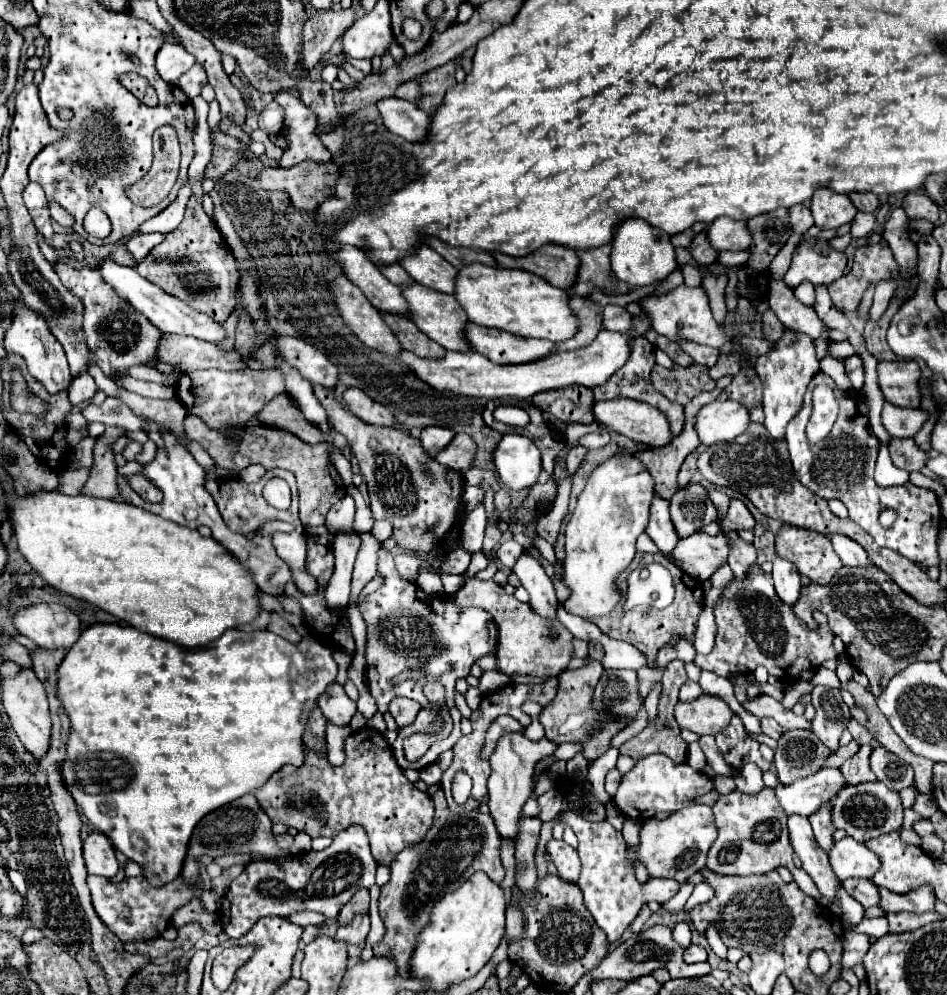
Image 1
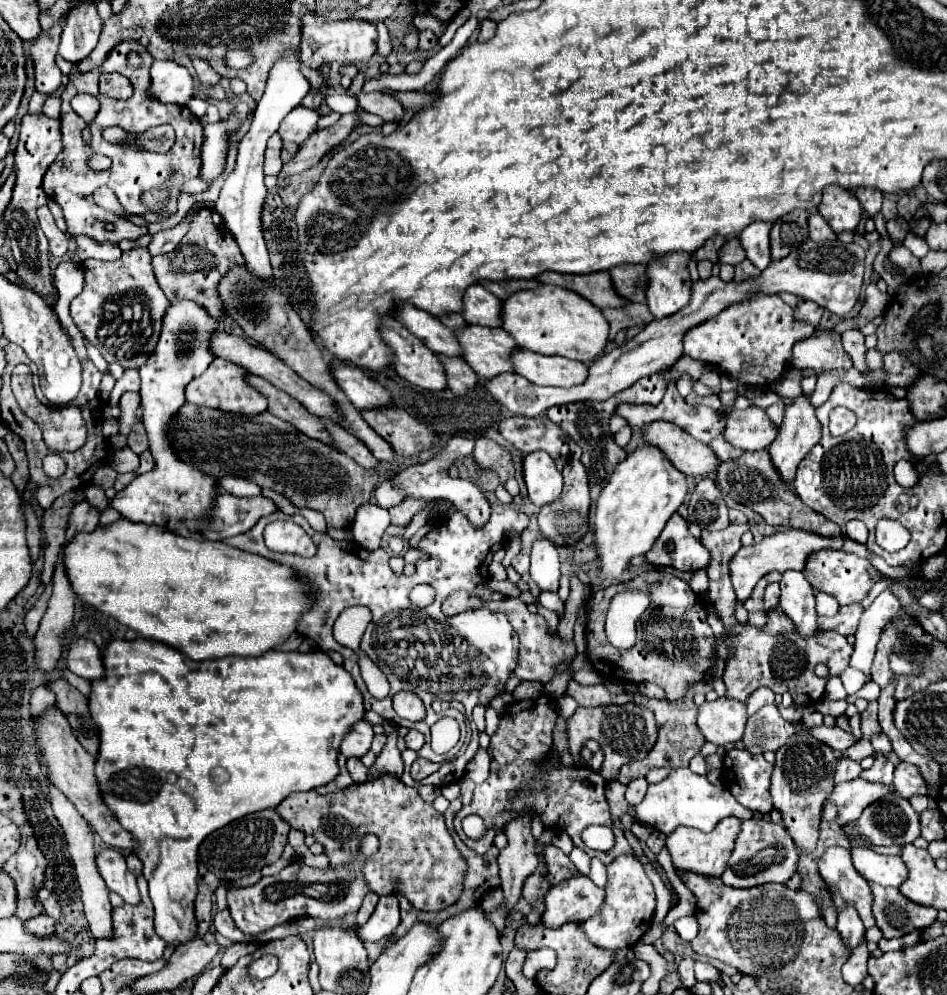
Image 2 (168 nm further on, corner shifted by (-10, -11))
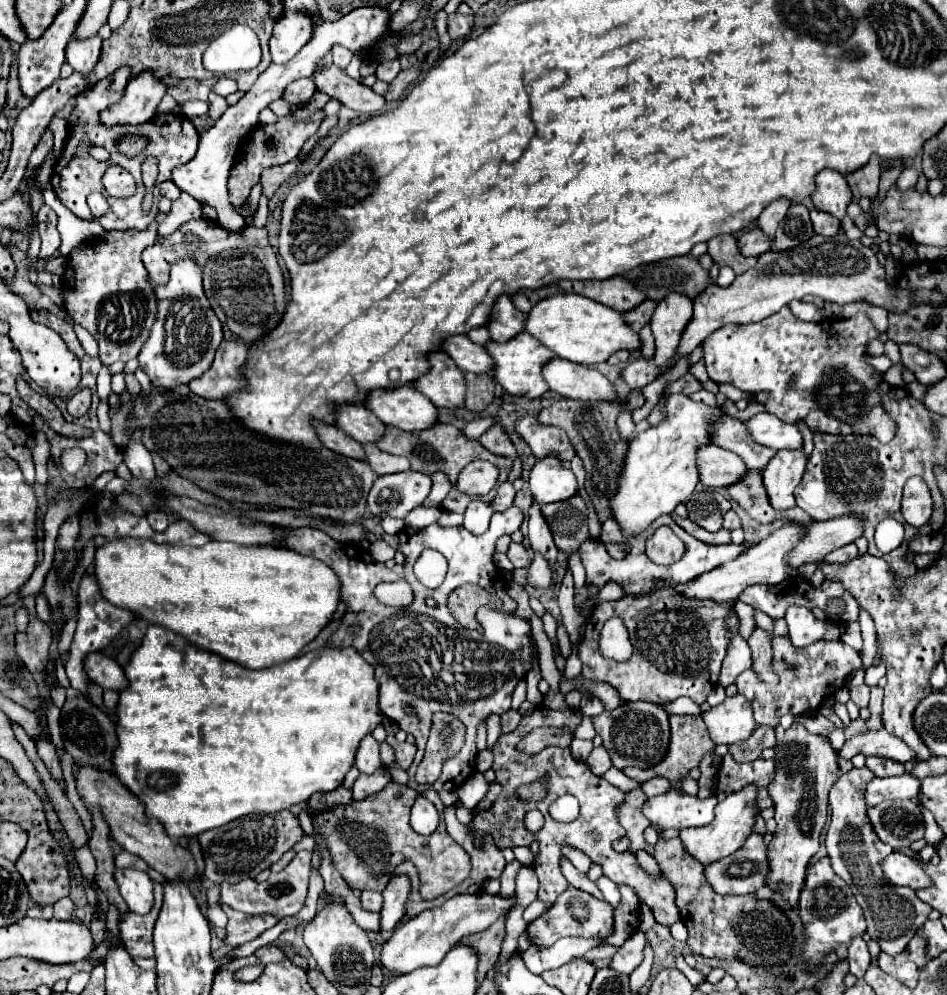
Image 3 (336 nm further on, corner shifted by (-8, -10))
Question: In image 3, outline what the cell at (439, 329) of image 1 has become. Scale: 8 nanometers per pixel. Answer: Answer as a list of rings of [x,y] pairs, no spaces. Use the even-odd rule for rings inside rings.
[[[520,332],[516,334],[516,338],[508,340],[508,342],[486,342],[484,348],[488,350],[490,358],[494,360],[494,368],[492,368],[492,378],[510,394],[514,396],[526,396],[526,398],[538,398],[548,390],[548,384],[544,382],[544,378],[540,376],[540,368],[544,362],[548,362],[548,358],[554,358],[554,354],[540,342],[536,342],[528,332]]]

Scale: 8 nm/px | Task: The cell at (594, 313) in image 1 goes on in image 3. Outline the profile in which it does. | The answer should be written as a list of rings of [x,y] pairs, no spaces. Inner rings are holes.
[[[644,300],[640,306],[636,306],[636,308],[628,310],[628,312],[624,312],[622,318],[624,318],[624,322],[626,322],[632,330],[640,332],[642,326],[650,322],[654,308],[656,308],[656,302],[654,302],[654,300]]]

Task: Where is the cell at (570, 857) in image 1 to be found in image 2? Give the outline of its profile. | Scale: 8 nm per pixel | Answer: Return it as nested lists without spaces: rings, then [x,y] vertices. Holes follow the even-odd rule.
[[[578,873],[574,879],[562,881],[548,891],[542,925],[558,929],[568,921],[584,923],[600,913],[604,897],[604,889],[596,887],[590,877]]]

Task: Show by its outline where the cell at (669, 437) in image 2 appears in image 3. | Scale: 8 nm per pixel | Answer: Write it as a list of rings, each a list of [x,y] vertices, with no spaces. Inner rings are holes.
[[[714,444],[700,446],[700,450],[696,452],[696,468],[700,474],[700,482],[714,488],[738,482],[748,470],[744,462],[736,458],[736,454]]]

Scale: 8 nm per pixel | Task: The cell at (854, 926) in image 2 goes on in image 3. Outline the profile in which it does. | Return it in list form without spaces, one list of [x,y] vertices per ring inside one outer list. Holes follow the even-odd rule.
[[[852,938],[850,946],[848,946],[848,962],[850,962],[850,972],[856,974],[858,978],[862,978],[868,964],[872,962],[872,956],[868,952],[864,938]]]

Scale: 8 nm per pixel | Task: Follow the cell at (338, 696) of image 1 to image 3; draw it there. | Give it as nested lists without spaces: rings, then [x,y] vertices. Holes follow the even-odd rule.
[[[366,734],[366,738],[360,740],[354,766],[364,774],[372,774],[376,768],[382,766],[382,760],[378,756],[378,742],[374,740],[372,734]]]

